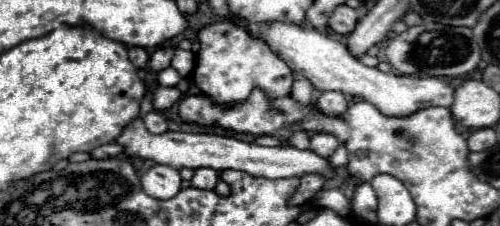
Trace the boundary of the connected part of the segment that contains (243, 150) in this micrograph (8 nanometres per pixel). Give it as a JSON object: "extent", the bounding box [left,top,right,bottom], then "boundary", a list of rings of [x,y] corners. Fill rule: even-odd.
{"extent":[115,82,335,179],"boundary":[[[157,82],[150,86],[141,103],[139,117],[133,119],[133,123],[129,123],[129,127],[125,127],[125,131],[121,131],[121,135],[115,139],[117,143],[121,143],[121,147],[125,147],[123,155],[127,155],[127,157],[151,159],[153,163],[163,163],[163,165],[169,165],[173,169],[181,169],[181,167],[189,167],[189,169],[213,167],[215,171],[239,169],[239,171],[245,171],[253,177],[267,177],[267,179],[301,177],[301,175],[307,175],[307,173],[319,173],[319,175],[325,175],[325,177],[333,177],[333,173],[335,173],[327,159],[321,159],[313,151],[301,151],[301,149],[295,149],[291,145],[261,147],[261,145],[255,145],[255,143],[239,141],[235,137],[209,135],[209,133],[163,133],[163,135],[153,135],[153,133],[147,131],[147,127],[143,123],[143,117],[154,109],[152,105],[153,91],[157,87],[159,87]]]}

